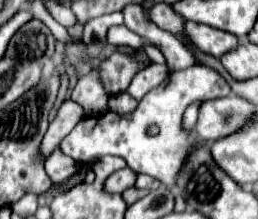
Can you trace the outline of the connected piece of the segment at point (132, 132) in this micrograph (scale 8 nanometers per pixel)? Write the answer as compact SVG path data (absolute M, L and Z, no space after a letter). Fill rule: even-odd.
M198 63L196 67L170 73L166 83L154 87L150 93L142 97L134 113L120 115L114 111L106 111L104 115L96 117L96 125L92 129L72 129L62 139L60 149L62 153L70 155L82 165L104 155L120 155L126 159L132 171L152 175L174 187L176 175L180 173L180 163L184 163L184 155L188 155L188 147L192 147L194 143L190 133L184 133L182 130L182 118L186 108L192 105L193 101L226 97L228 93L230 93L230 83L216 69ZM149 126L158 127L159 132L156 135L147 133Z

